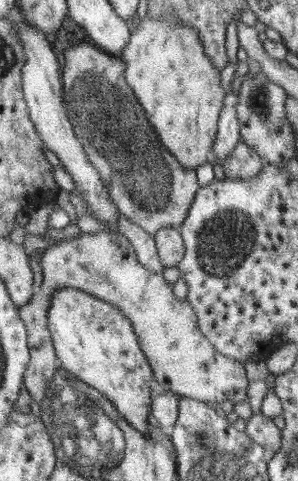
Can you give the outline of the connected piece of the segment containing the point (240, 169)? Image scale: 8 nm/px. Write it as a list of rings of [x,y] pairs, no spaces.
[[[240,141],[222,161],[226,180],[249,180],[262,171],[260,157],[249,145]]]

